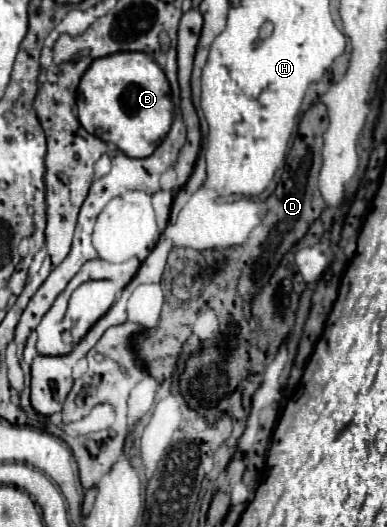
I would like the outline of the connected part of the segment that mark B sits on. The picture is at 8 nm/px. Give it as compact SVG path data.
M120 51L94 59L78 87L78 119L88 133L114 143L130 157L152 155L172 125L168 79L160 65L140 51Z

